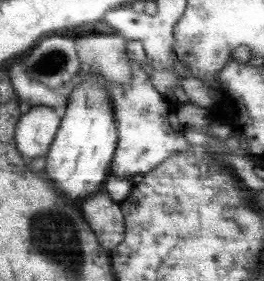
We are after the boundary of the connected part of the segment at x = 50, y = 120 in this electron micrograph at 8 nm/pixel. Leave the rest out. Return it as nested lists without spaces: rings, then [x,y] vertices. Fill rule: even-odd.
[[[33,106],[18,123],[18,149],[25,157],[47,157],[57,140],[63,117],[55,108]]]

